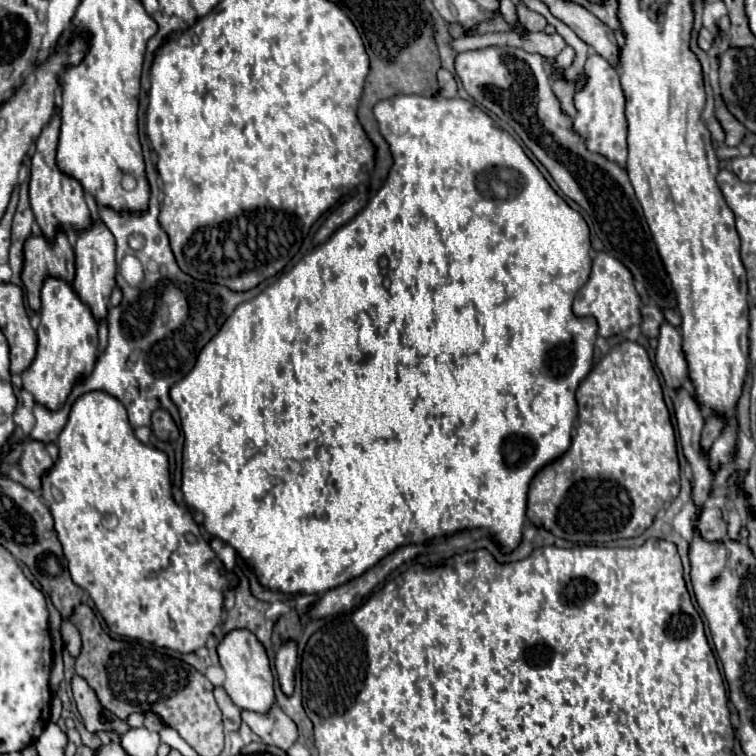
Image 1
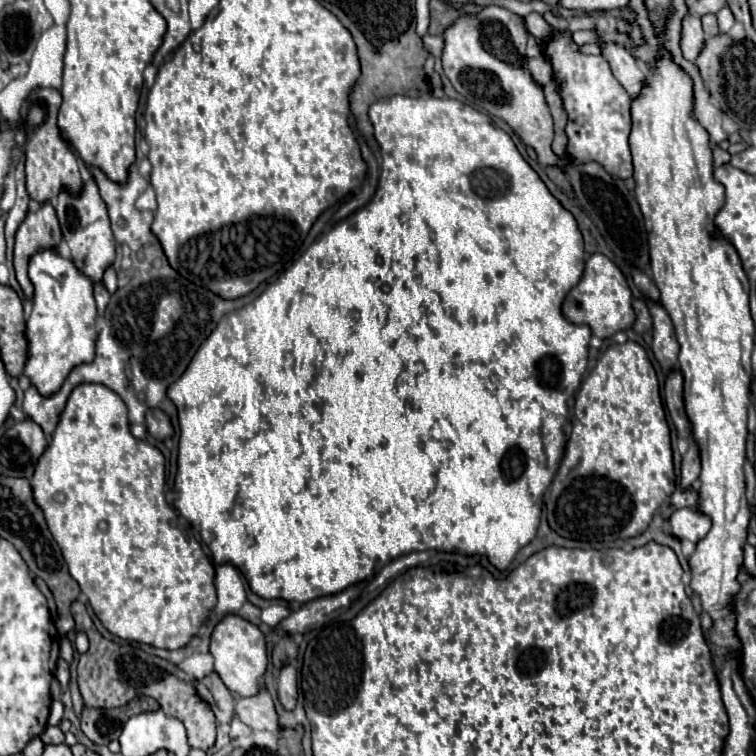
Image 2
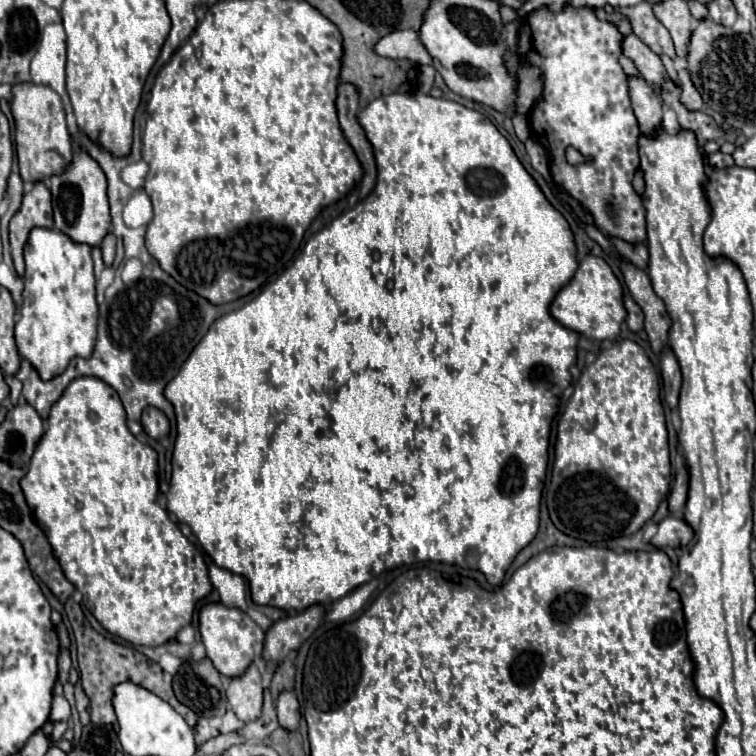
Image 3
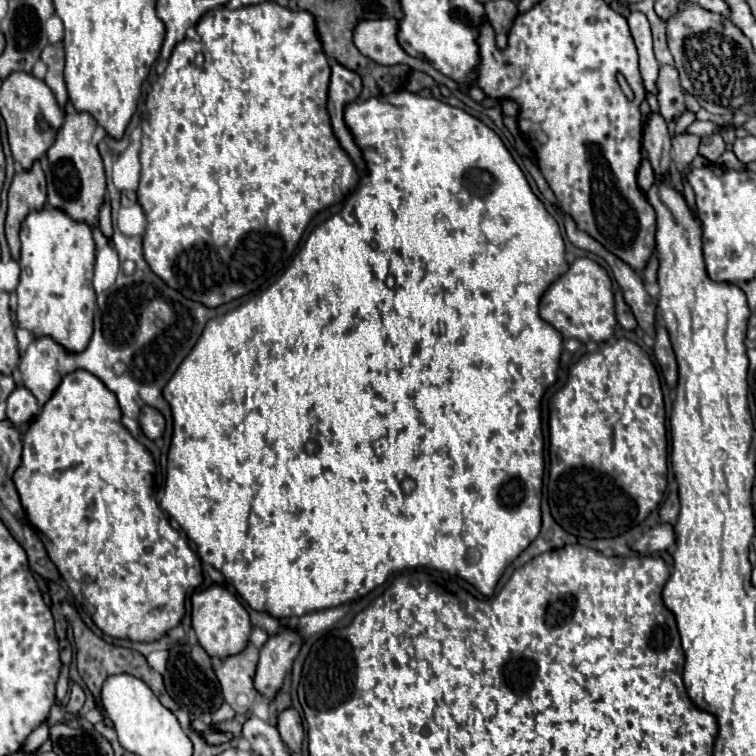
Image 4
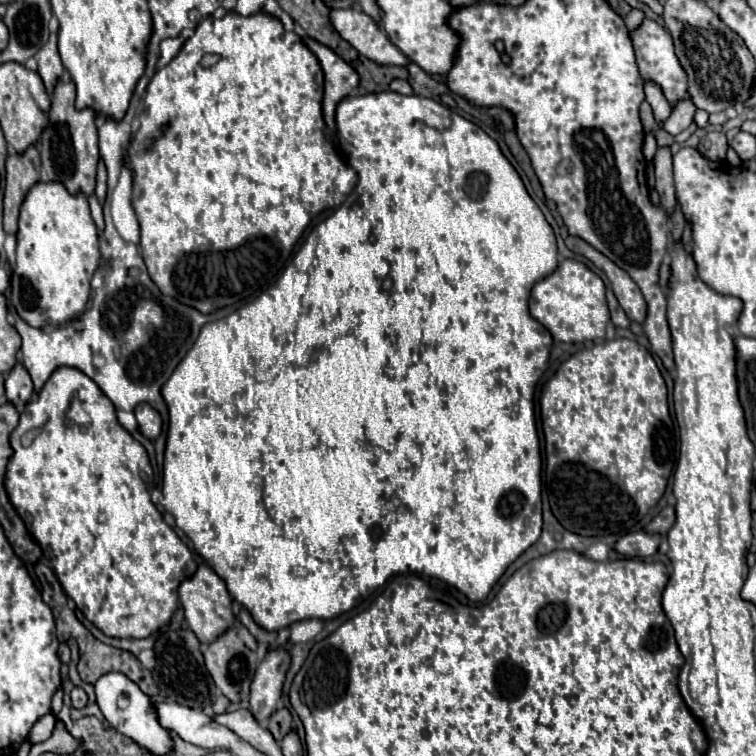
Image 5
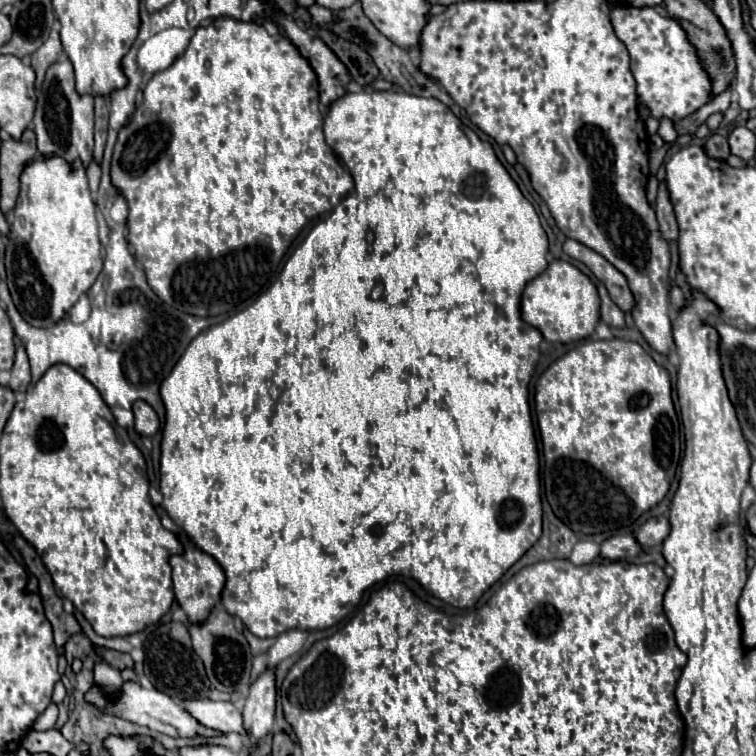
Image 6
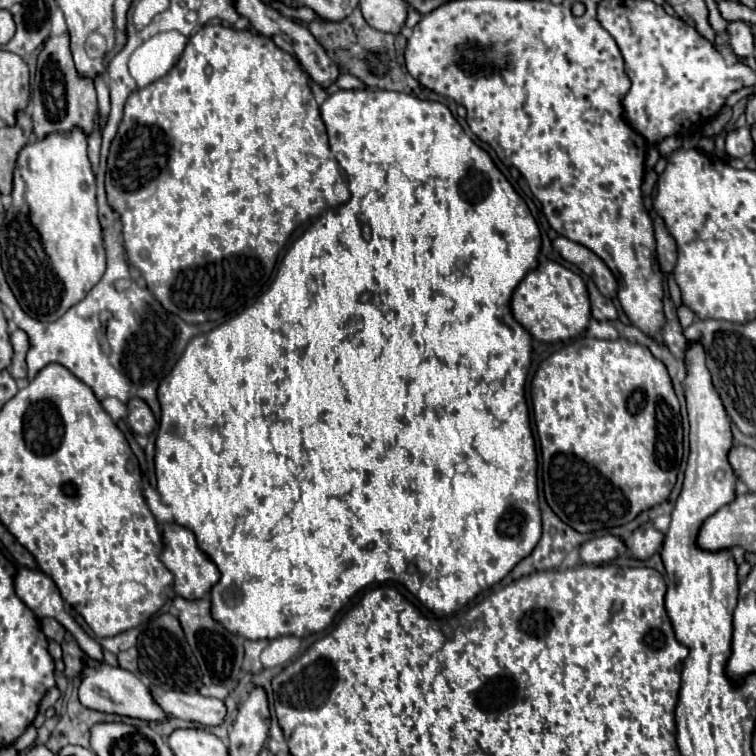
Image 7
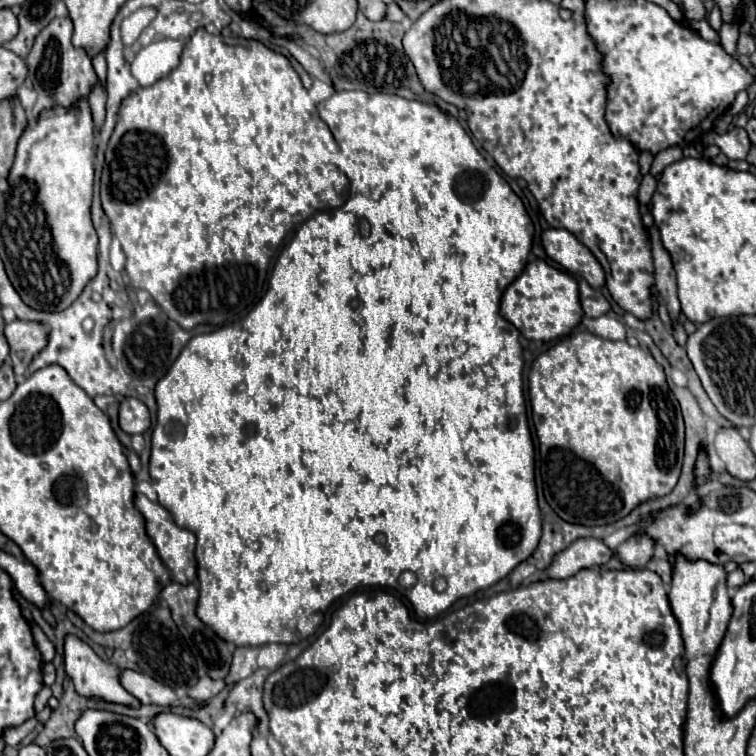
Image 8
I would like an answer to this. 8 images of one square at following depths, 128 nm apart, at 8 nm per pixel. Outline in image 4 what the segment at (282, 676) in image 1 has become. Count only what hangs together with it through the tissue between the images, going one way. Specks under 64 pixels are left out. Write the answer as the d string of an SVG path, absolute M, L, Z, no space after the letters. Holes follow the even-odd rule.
M286 708L278 714L278 732L280 732L280 736L282 736L282 740L290 752L300 750L304 730L302 730L300 714L294 708Z

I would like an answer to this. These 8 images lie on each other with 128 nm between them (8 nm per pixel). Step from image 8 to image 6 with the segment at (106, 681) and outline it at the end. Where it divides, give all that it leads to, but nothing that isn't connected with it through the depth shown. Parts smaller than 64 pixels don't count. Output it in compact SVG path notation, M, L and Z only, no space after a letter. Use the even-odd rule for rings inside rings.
M126 682L122 686L122 696L118 700L108 700L106 694L98 686L88 690L84 698L90 704L98 704L98 708L102 708L104 712L114 712L116 716L122 716L124 720L130 720L130 722L140 724L140 726L148 726L148 728L158 730L162 734L168 734L172 738L194 738L194 736L214 738L214 736L222 736L222 732L202 726L196 718L190 716L190 712L184 706L176 704L170 696L166 696L166 694L154 690L154 688L144 688L138 682Z

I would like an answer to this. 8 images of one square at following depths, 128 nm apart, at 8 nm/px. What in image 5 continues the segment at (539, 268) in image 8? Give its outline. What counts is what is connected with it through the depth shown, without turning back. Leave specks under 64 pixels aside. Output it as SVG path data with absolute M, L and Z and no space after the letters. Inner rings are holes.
M564 260L550 276L532 288L530 312L542 326L550 330L554 340L560 342L602 340L606 334L606 324L610 322L606 286L602 278L578 260Z

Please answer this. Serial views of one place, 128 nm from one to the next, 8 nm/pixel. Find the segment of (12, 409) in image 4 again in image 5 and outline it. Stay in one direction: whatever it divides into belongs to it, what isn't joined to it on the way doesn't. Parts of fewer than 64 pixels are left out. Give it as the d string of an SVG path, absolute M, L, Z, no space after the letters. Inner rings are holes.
M14 366L10 376L6 378L6 398L18 412L24 410L24 406L32 400L34 386L30 380L30 374L26 372L24 366Z

